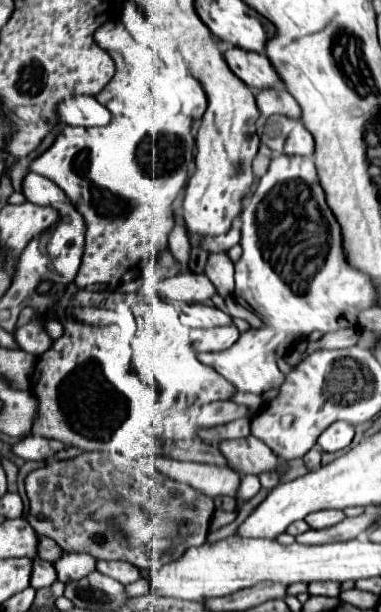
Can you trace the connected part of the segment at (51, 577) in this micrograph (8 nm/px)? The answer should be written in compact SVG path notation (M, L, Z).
M32 557L32 575L30 575L30 585L34 589L48 587L56 581L56 573L50 561L42 561L40 557Z

